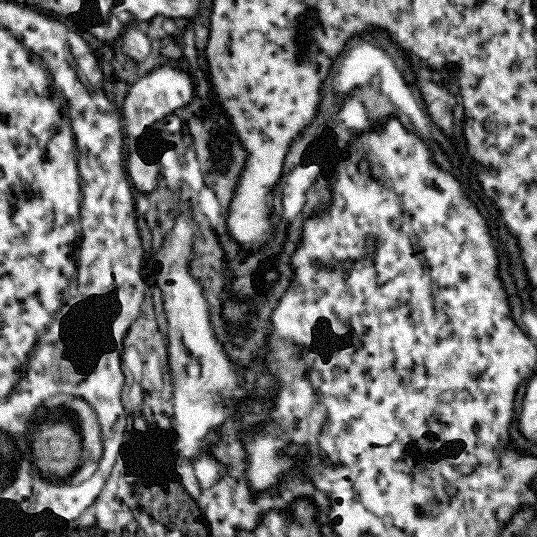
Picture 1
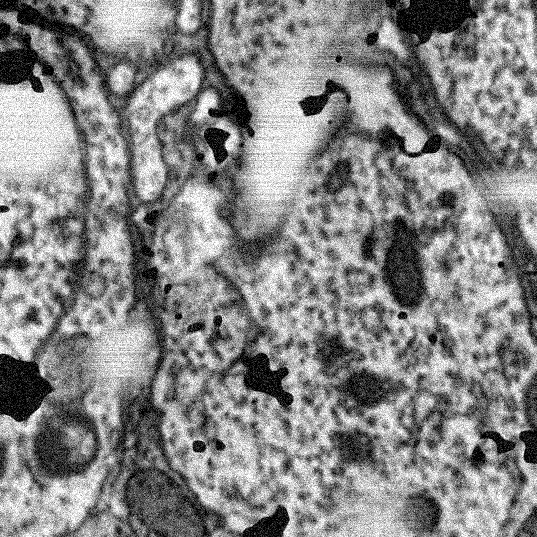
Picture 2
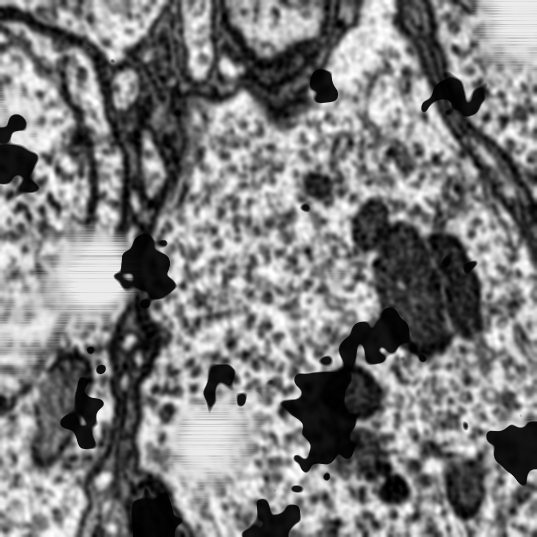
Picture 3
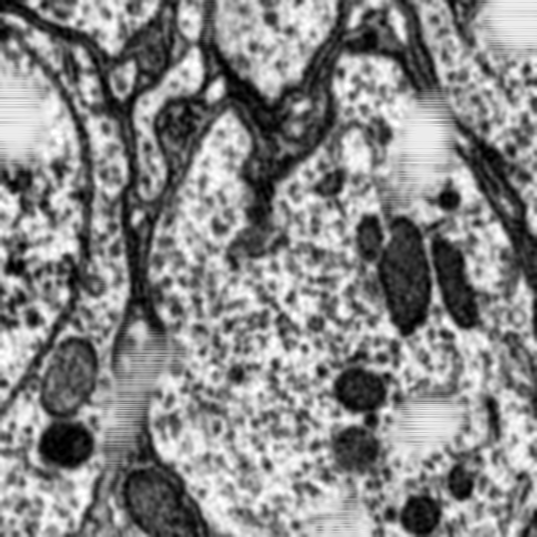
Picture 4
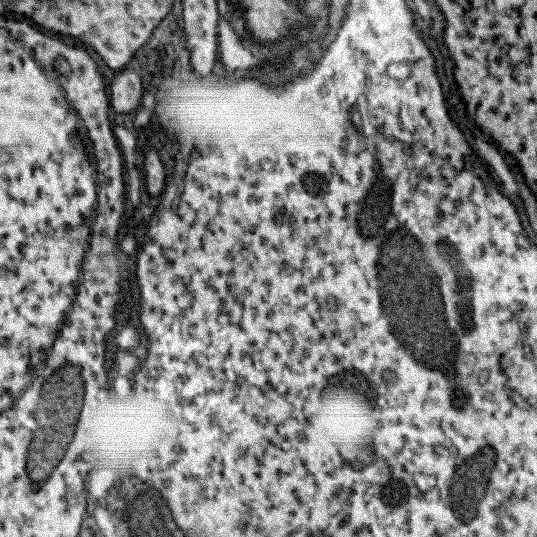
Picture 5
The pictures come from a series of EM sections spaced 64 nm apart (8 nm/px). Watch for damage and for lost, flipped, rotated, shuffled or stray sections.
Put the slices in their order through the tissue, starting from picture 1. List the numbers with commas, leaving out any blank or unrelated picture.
1, 2, 4, 3, 5

